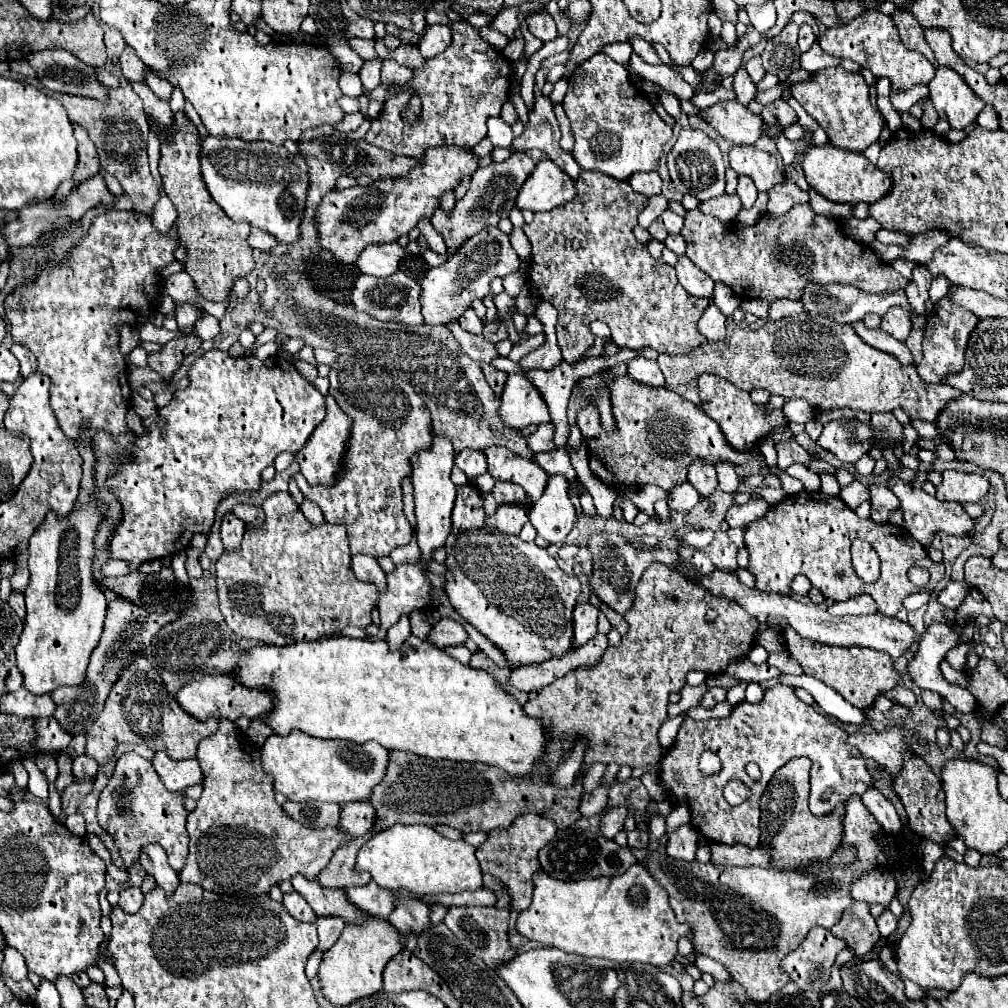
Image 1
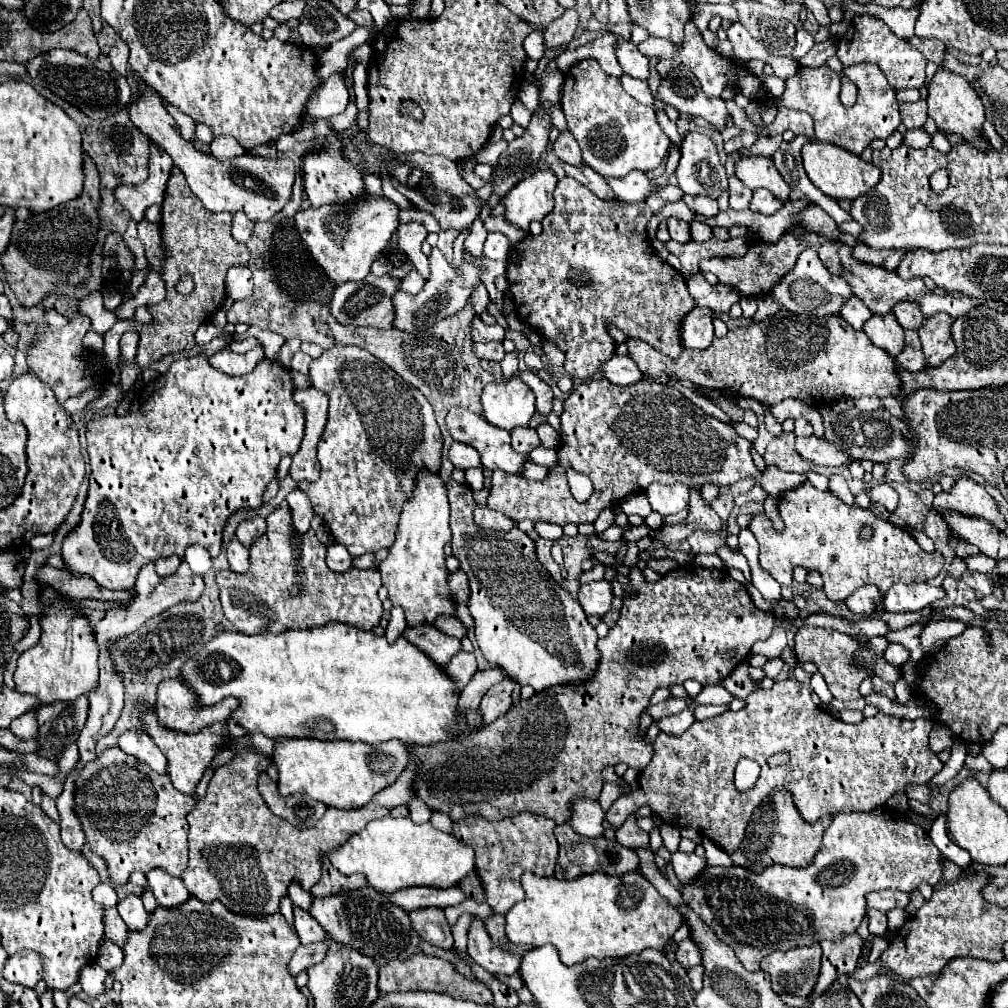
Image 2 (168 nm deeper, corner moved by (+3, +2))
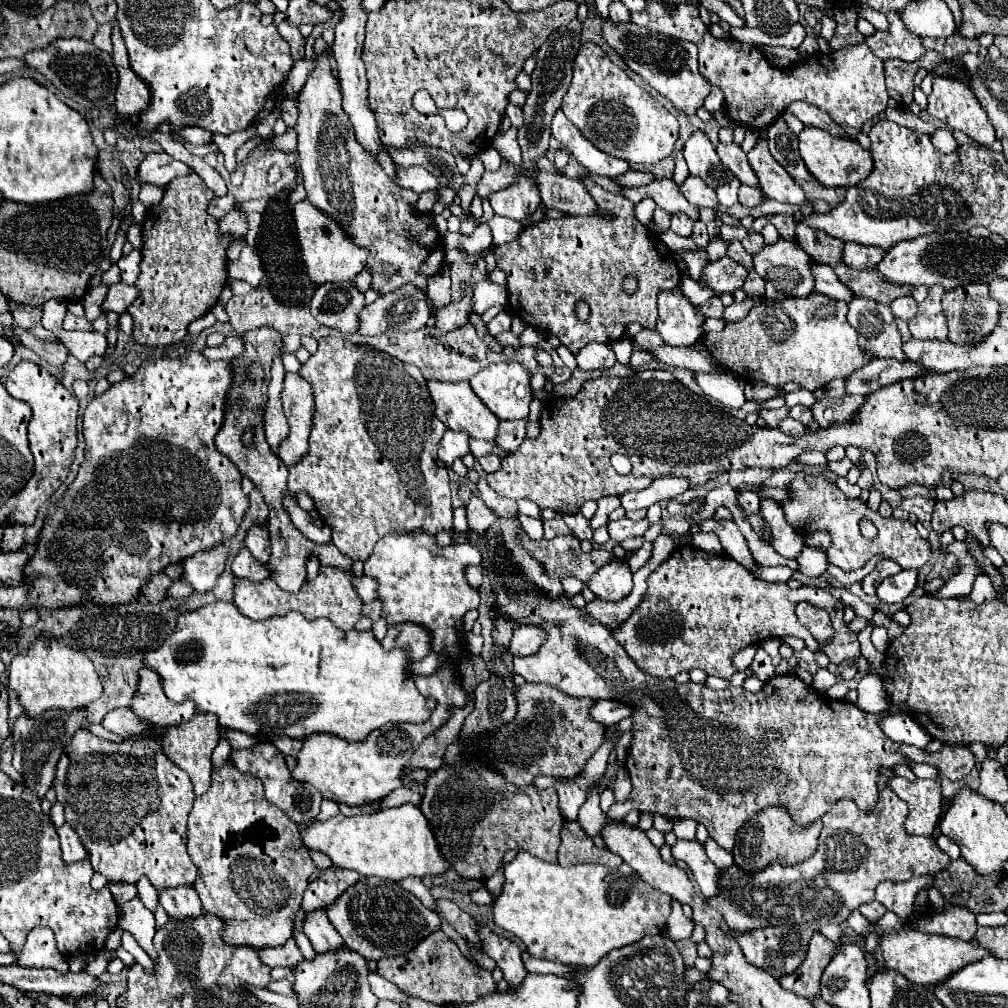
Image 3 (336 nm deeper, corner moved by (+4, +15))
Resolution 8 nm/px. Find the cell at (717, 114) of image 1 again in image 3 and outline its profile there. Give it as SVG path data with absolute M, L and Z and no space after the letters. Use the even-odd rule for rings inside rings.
M611 19L603 21L603 37L605 41L623 57L623 61L639 73L655 91L667 97L677 109L685 113L695 113L705 97L711 91L711 83L697 69L697 47L683 39L673 39L659 33L649 33L633 23L629 25L613 25Z

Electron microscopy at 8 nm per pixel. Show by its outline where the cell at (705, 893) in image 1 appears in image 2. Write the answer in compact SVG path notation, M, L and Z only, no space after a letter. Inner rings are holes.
M876 808L872 812L834 814L832 824L824 834L822 848L818 850L814 862L806 868L768 866L764 872L750 872L740 866L708 866L692 886L682 888L682 898L694 912L702 916L708 926L714 928L720 940L734 948L736 958L746 970L760 970L760 960L776 950L810 946L822 940L840 940L846 934L854 934L868 912L868 892L890 888L910 894L918 890L922 882L936 886L940 878L942 854L924 828Z

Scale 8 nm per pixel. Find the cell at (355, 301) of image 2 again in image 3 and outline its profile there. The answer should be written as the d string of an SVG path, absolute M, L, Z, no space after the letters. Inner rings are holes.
M353 281L323 283L311 299L311 313L327 327L337 327L343 333L357 331L359 313L365 307L365 295Z

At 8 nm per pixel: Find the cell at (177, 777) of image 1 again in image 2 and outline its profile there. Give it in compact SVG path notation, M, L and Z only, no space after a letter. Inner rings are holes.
M126 730L118 738L118 748L124 750L126 754L136 756L138 760L146 762L152 770L166 774L166 758L154 744L154 740L144 732L144 730Z

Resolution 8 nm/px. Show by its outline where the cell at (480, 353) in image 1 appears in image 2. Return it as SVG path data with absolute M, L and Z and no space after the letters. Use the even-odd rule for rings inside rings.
M488 342L488 344L476 344L476 356L500 362L504 358L504 348L502 342Z

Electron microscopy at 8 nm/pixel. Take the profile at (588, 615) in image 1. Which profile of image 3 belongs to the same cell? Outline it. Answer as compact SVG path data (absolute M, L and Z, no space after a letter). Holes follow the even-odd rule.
M609 563L601 567L593 577L585 583L599 599L605 601L619 601L621 597L627 597L631 593L631 571L629 565L623 563Z

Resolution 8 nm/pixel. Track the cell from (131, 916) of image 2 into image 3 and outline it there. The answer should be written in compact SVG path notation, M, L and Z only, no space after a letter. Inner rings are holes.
M139 897L131 899L119 909L119 927L129 931L137 939L137 943L147 951L147 955L153 955L155 917L153 911L149 911Z

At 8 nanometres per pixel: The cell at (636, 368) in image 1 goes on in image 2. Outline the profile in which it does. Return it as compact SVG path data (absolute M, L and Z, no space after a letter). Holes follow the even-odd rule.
M614 354L610 360L606 360L600 366L600 372L608 382L616 386L630 386L642 380L642 372L634 364L634 360L630 356L620 356L620 354Z

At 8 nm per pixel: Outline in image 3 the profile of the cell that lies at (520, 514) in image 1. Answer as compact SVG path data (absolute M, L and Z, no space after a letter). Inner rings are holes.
M471 495L469 507L467 507L467 521L469 521L469 529L477 533L485 533L497 521L497 515L483 503L479 495Z

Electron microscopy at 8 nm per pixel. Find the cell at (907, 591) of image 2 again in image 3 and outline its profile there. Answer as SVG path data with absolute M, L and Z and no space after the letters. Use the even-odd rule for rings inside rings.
M903 569L901 573L889 575L887 579L881 581L881 585L877 587L877 597L883 603L899 603L907 595L911 595L911 591L915 587L917 587L917 571L915 569Z

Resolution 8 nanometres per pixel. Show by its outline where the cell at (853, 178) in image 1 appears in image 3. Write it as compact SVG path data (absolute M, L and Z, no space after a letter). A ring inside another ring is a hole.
M805 127L799 133L799 153L809 169L809 173L825 187L853 187L859 181L863 181L871 169L873 169L873 159L871 153L861 149L861 145L853 139L845 137L831 137L829 133L817 129L817 127Z

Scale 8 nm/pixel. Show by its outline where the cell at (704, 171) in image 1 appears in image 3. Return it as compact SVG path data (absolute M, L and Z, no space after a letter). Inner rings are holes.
M701 129L691 133L689 141L685 143L683 153L685 153L685 161L687 161L687 167L689 167L689 173L693 177L703 179L713 189L723 185L725 167L723 167L719 155L717 155L715 147L711 145L709 137Z

